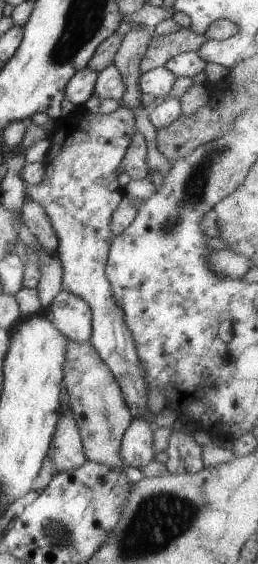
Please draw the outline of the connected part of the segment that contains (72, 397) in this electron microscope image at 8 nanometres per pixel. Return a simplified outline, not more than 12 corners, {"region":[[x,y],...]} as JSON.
{"region":[[68,340],[64,395],[87,460],[124,467],[133,420],[96,350]]}

